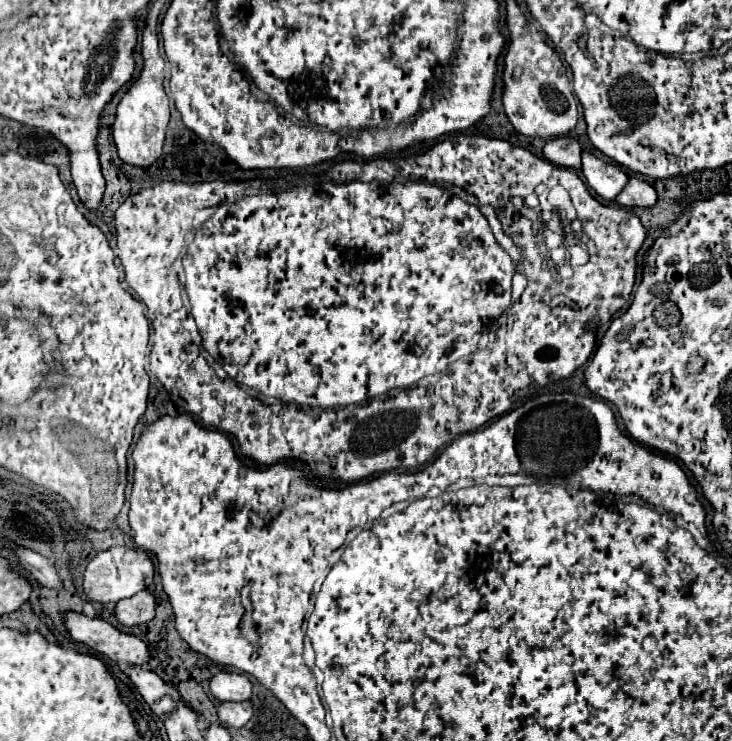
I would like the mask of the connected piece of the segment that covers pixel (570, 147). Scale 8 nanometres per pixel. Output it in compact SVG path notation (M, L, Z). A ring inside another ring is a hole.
M559 136L551 138L543 146L543 156L549 158L549 162L557 166L567 166L567 168L579 168L581 166L581 146L577 138L573 136Z

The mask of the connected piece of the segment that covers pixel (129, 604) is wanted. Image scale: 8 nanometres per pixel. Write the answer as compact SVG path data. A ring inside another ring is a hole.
M141 590L137 596L131 596L129 600L121 600L115 606L115 618L121 626L139 626L149 622L155 616L155 598L147 592Z

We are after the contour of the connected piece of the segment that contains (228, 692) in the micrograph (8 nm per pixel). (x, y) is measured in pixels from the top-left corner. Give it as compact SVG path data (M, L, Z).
M235 672L215 674L209 688L219 702L245 702L251 696L251 682L243 674Z

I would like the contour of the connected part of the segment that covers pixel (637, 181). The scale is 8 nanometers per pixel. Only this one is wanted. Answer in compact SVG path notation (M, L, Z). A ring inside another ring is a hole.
M631 176L627 186L619 192L615 200L621 206L653 206L657 200L657 194L649 182L645 182L643 178Z

